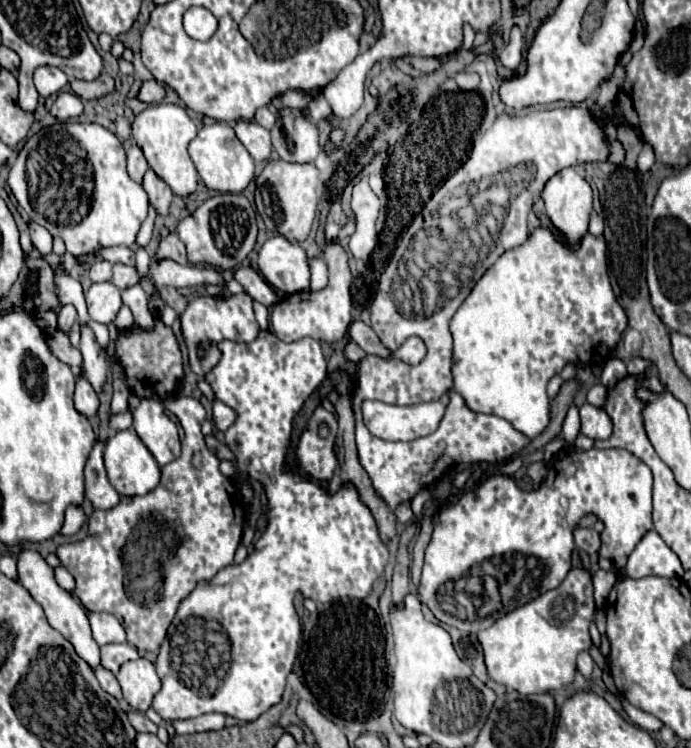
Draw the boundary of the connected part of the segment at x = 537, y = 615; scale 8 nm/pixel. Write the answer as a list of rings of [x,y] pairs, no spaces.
[[[573,567],[557,589],[513,609],[489,629],[479,631],[489,677],[519,693],[547,693],[573,683],[575,659],[591,647],[589,625],[595,615],[593,579],[587,569]]]

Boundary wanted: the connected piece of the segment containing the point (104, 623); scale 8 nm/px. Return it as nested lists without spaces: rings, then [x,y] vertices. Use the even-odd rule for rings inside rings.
[[[89,613],[89,623],[93,629],[93,639],[99,645],[125,643],[125,629],[111,613]]]

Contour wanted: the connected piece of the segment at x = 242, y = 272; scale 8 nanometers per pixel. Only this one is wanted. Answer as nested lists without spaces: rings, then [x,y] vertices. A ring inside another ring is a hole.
[[[241,267],[235,271],[235,279],[243,285],[243,289],[259,303],[277,303],[279,297],[271,289],[271,285],[251,267]]]

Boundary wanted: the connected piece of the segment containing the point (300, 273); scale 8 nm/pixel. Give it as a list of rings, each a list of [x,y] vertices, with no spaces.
[[[275,235],[265,241],[259,251],[259,269],[263,277],[279,291],[291,295],[299,291],[309,291],[309,257],[299,243],[291,243],[289,239]]]

